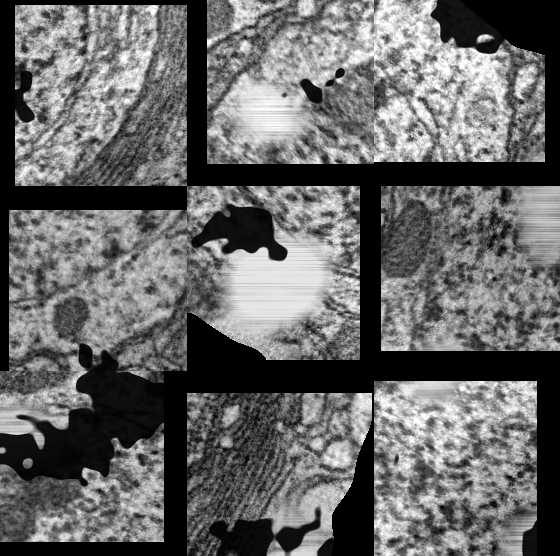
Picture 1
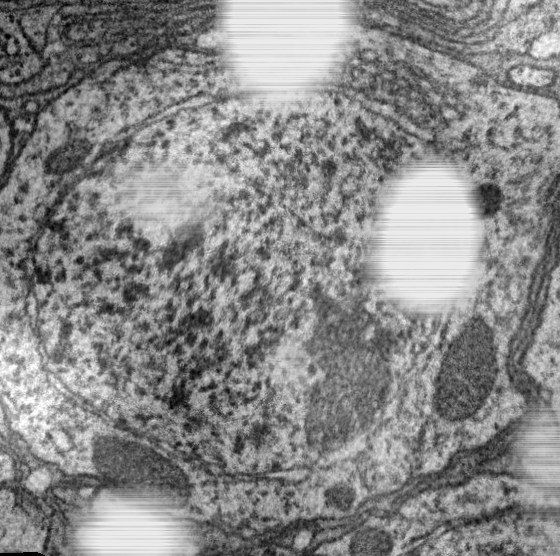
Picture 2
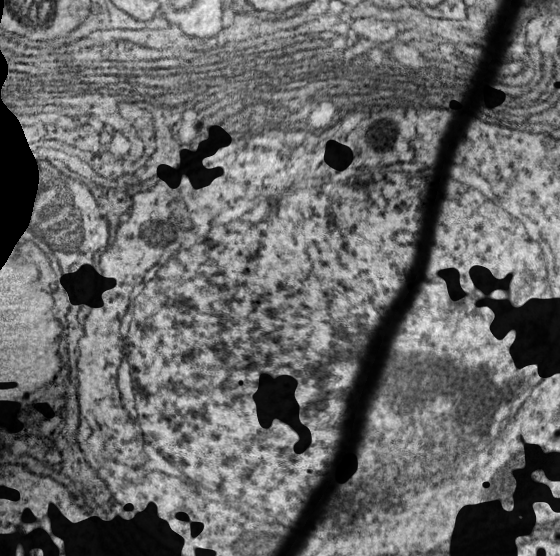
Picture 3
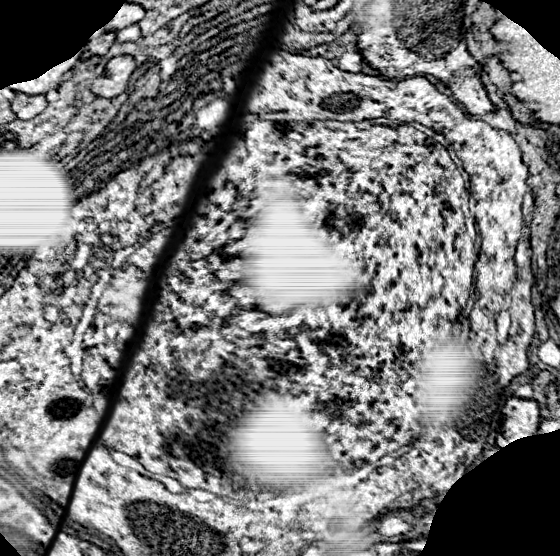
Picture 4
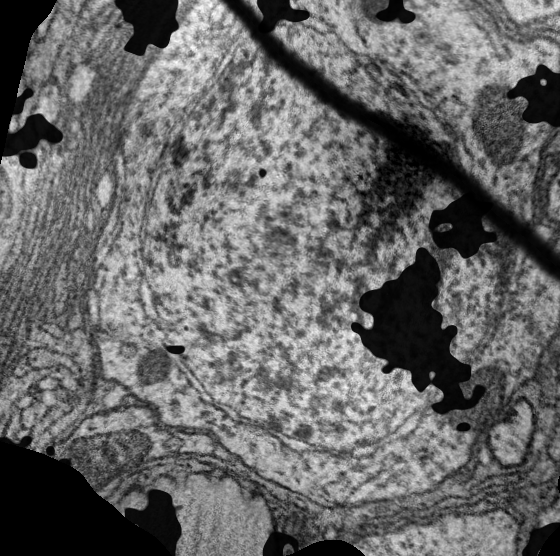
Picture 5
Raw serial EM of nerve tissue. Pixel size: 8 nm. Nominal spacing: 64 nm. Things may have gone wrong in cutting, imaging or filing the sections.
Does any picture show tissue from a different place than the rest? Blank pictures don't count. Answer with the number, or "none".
none

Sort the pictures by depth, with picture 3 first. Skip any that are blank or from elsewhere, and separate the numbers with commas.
3, 5, 1, 4, 2

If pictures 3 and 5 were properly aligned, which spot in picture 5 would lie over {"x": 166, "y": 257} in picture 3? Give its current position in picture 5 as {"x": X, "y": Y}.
{"x": 182, "y": 366}

